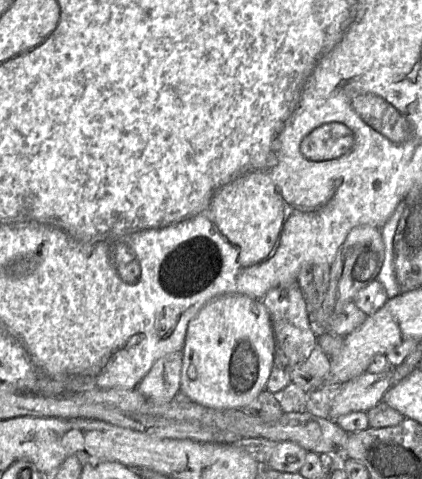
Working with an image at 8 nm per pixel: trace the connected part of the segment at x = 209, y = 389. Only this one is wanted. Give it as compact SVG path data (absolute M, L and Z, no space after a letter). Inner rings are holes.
M242 294L217 297L204 305L188 324L179 394L209 409L244 409L266 388L274 352L272 322L262 300Z

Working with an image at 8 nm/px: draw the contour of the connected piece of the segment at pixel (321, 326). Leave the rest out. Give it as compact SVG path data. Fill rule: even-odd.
M324 299L316 311L308 314L311 329L317 337L323 334L345 337L361 326L367 318L367 315L356 306L354 301L345 304L338 312L334 312L331 308L323 308L323 304Z

